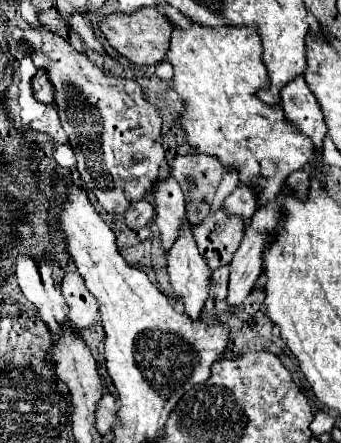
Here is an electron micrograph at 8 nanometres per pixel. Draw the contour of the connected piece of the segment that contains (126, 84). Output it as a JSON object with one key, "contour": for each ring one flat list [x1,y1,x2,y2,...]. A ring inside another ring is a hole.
{"contour":[[25,31,21,37,21,47,29,51,33,57,33,63,37,67,45,67,51,77,51,83,55,85,55,105,61,117,61,125,65,133,71,139,75,157,77,157,77,171,85,185,93,191,99,205,115,219,123,219,125,211,131,203,144,198,157,180,159,165,165,157,165,151,161,147,161,117,157,115,155,107,145,101,143,89,129,79,115,79,105,75,99,67,95,67,85,55,75,51,69,41,49,33,49,31]]}

